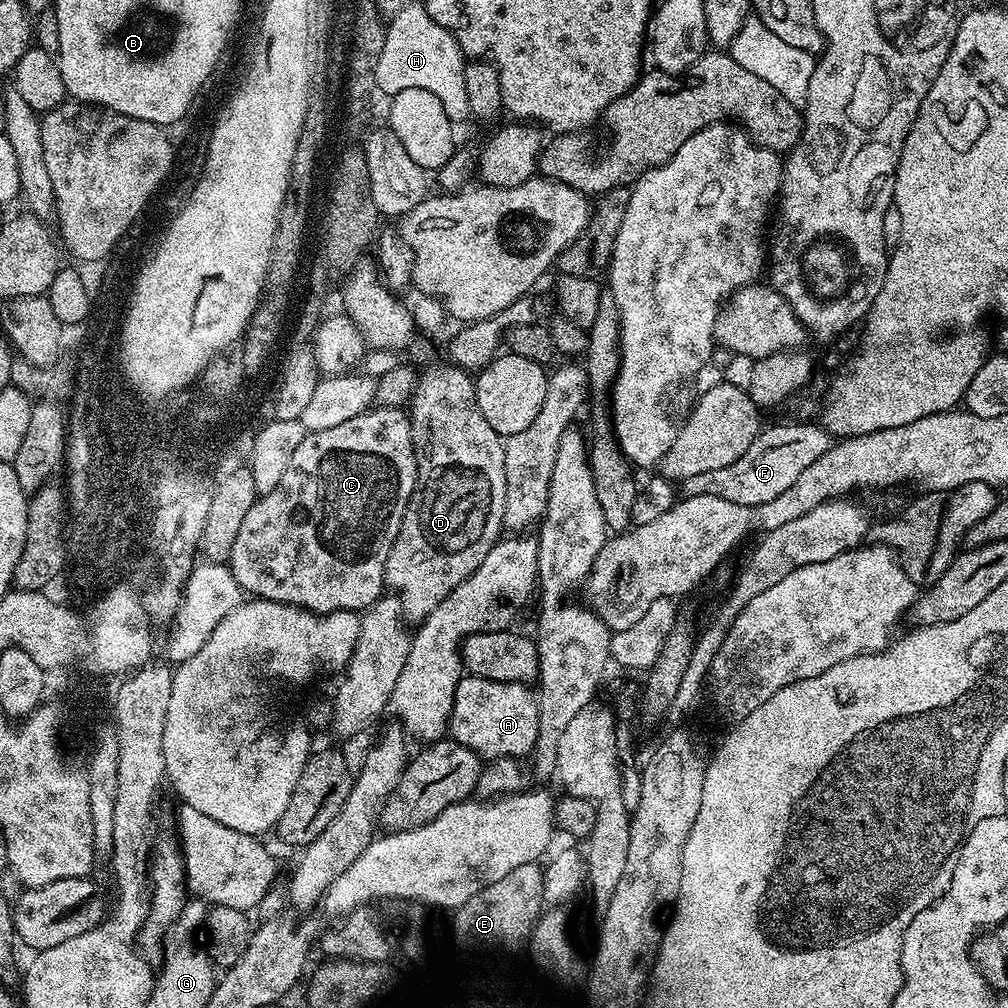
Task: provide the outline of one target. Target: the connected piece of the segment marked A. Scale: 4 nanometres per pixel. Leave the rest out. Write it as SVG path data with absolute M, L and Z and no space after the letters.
M471 674L461 675L454 690L454 706L448 715L451 739L462 742L488 760L503 756L527 757L535 749L536 739L540 737L537 693L528 688L531 687L524 682L502 682Z

